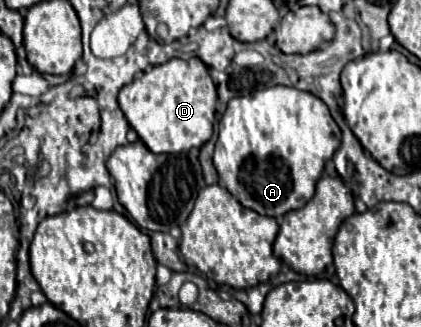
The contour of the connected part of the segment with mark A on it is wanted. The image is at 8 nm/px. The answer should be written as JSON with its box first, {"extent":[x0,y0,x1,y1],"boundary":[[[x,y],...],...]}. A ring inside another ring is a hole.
{"extent":[213,85,341,217],"boundary":[[[275,85],[257,89],[249,94],[233,97],[227,111],[219,123],[219,137],[215,143],[213,165],[217,169],[219,184],[225,187],[243,207],[253,209],[259,215],[283,217],[289,211],[301,209],[313,193],[317,179],[321,177],[325,163],[341,147],[341,129],[329,115],[327,105],[307,91],[295,87]],[[257,113],[257,161],[253,155],[253,145],[249,141],[249,127],[253,127],[253,115]]]}

